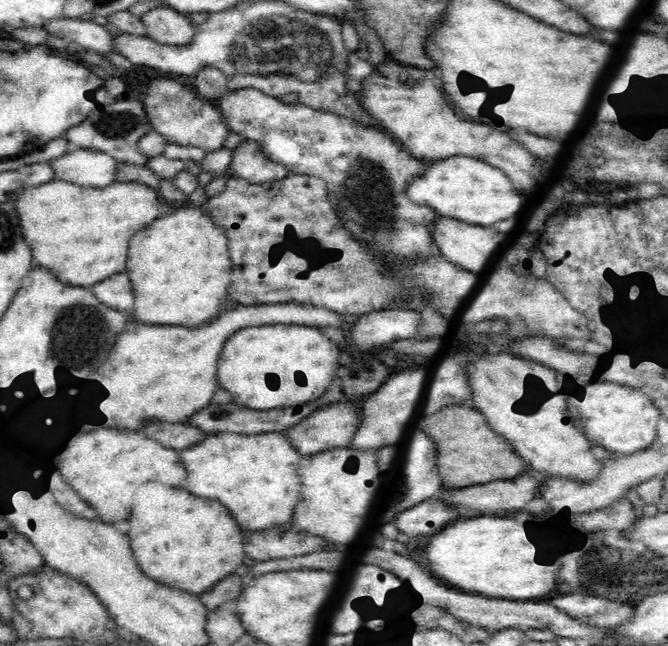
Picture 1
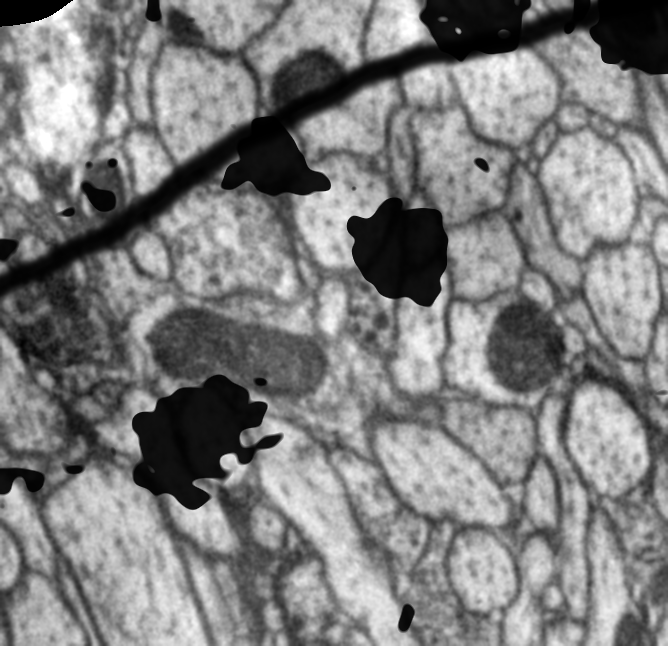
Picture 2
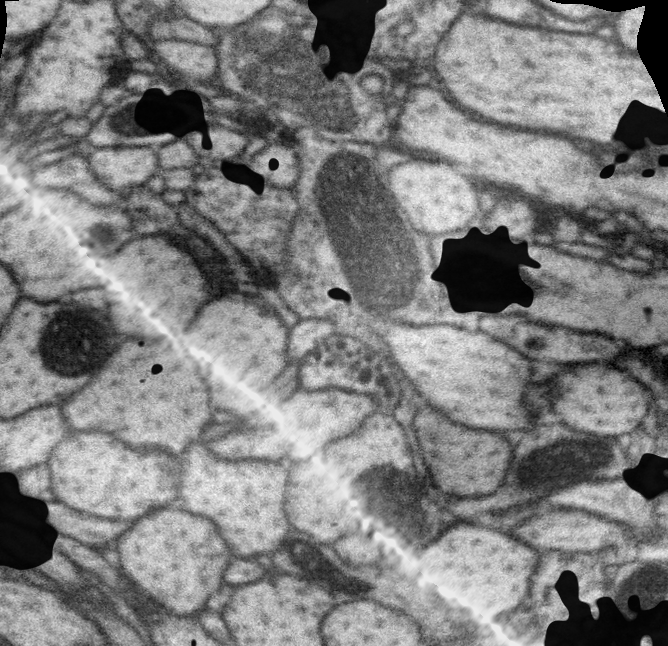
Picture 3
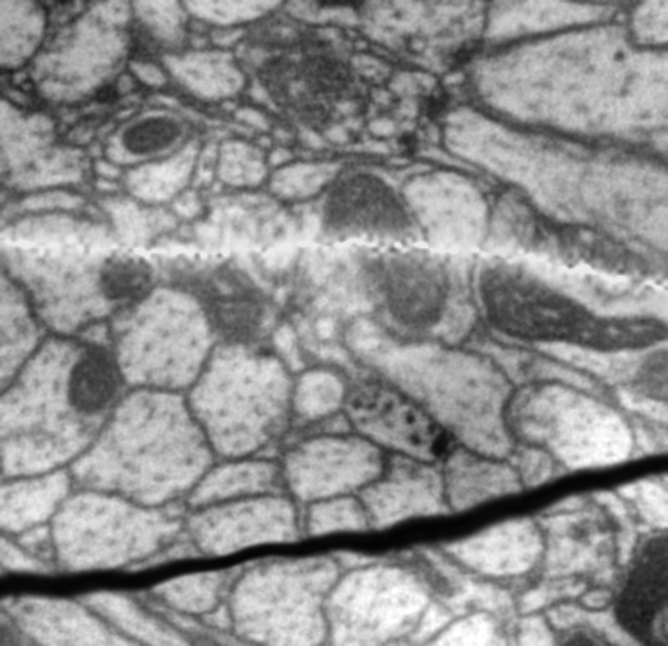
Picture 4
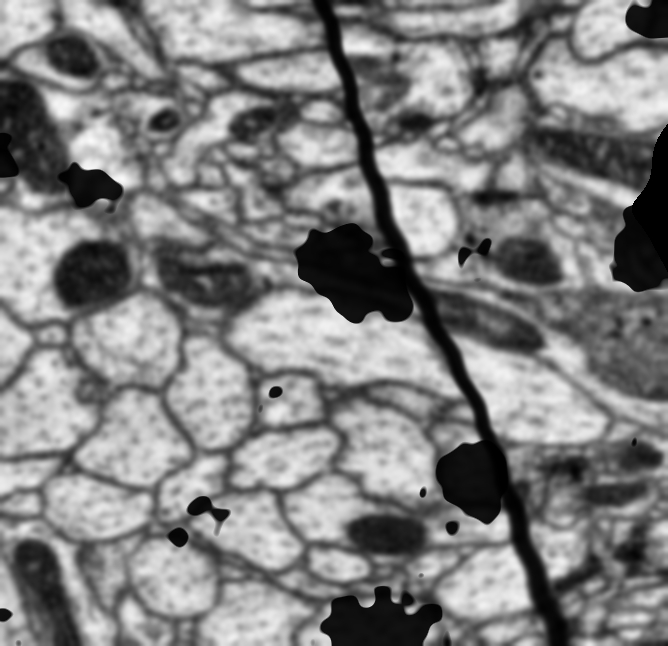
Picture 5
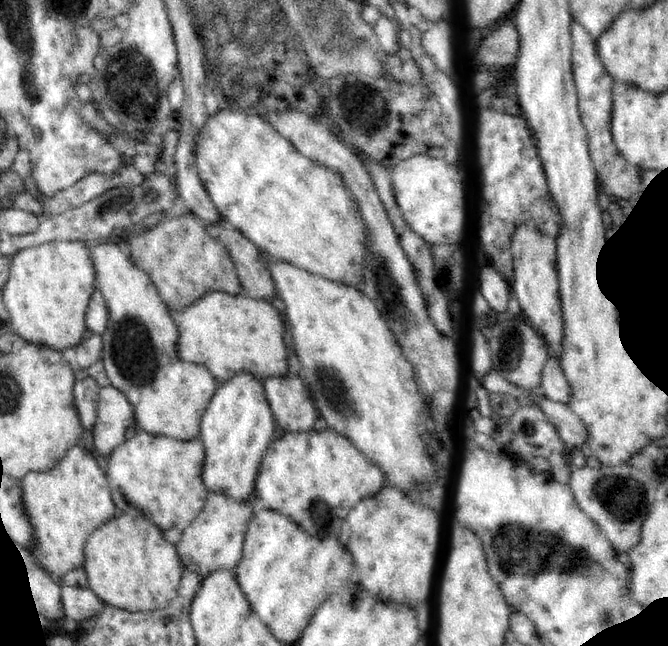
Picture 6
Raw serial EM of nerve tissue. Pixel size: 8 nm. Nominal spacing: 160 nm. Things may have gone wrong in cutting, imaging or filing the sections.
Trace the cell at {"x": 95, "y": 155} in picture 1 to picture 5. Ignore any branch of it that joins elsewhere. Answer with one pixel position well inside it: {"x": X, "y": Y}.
{"x": 236, "y": 114}

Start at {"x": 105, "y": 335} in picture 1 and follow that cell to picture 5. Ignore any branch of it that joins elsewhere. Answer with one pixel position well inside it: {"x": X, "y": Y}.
{"x": 41, "y": 416}

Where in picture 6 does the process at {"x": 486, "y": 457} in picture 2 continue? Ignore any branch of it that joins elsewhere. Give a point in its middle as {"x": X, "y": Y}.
{"x": 186, "y": 262}

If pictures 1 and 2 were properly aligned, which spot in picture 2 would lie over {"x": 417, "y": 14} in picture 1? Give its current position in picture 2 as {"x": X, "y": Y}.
{"x": 29, "y": 437}

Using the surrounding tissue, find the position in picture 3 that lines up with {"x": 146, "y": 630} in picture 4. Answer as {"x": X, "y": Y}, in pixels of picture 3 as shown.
{"x": 143, "y": 638}

